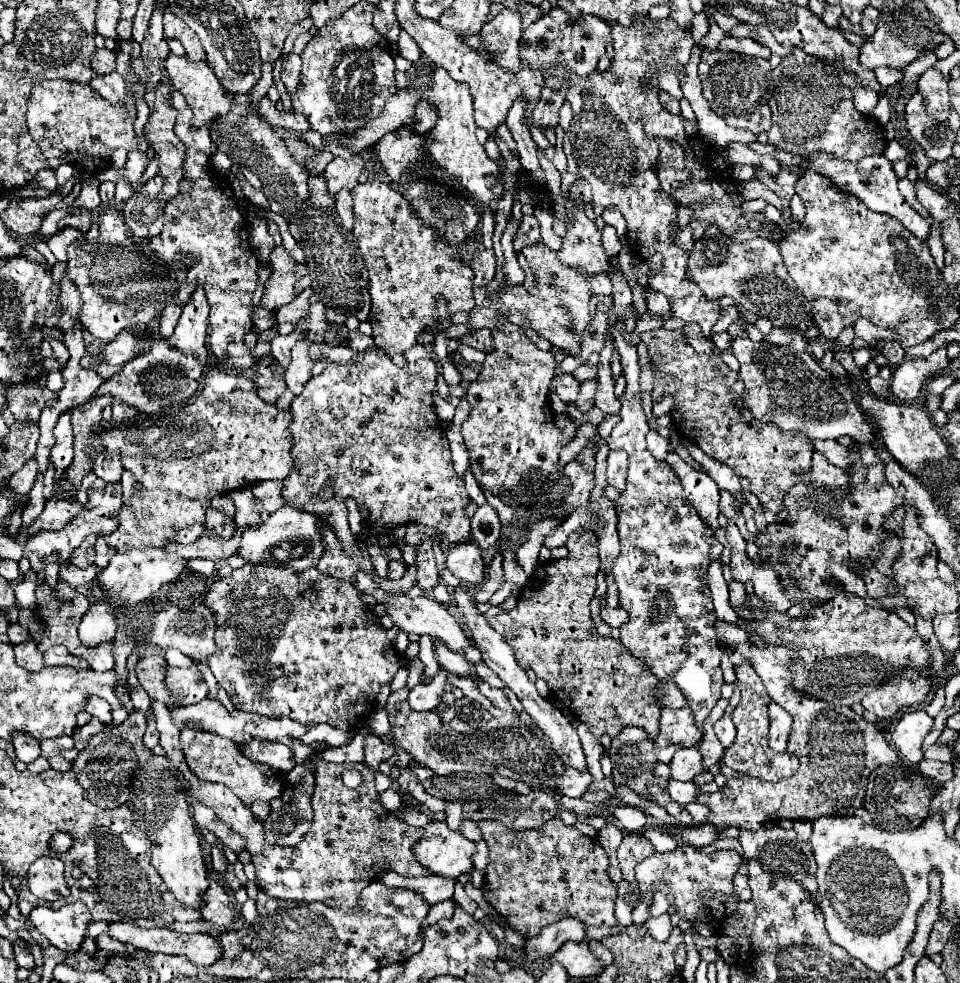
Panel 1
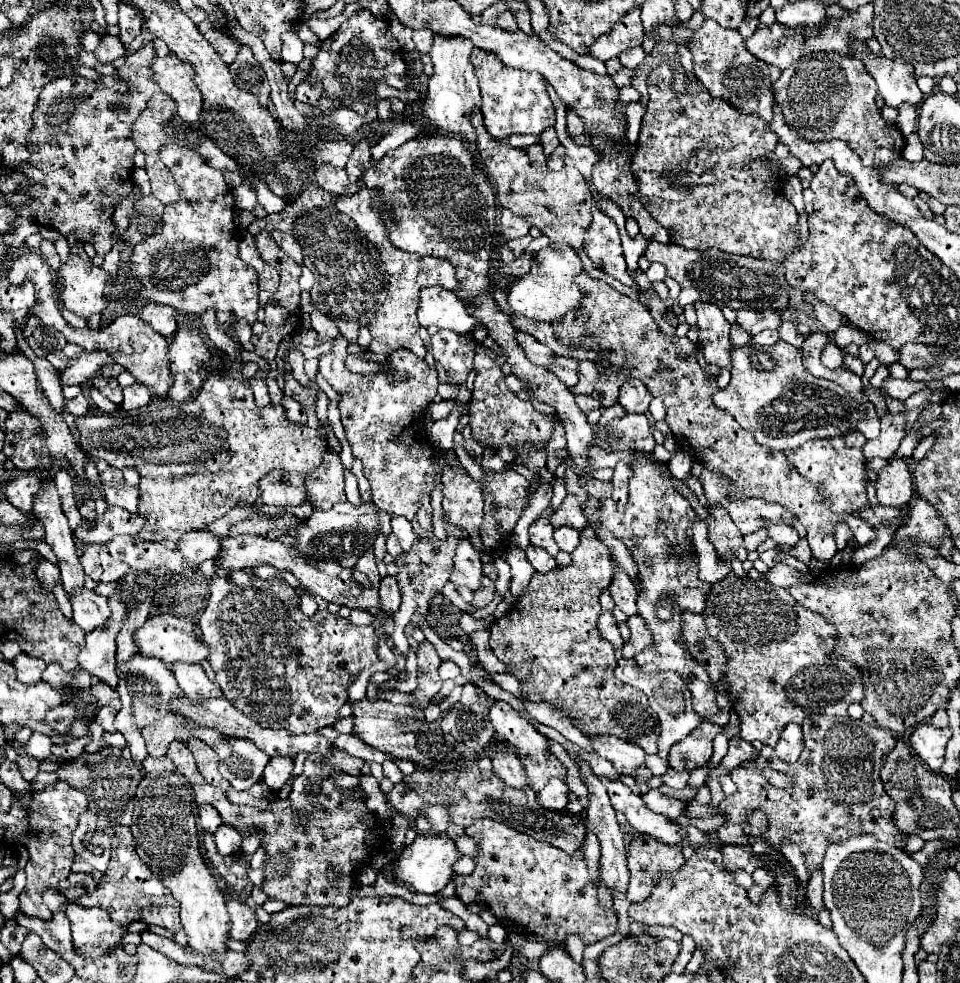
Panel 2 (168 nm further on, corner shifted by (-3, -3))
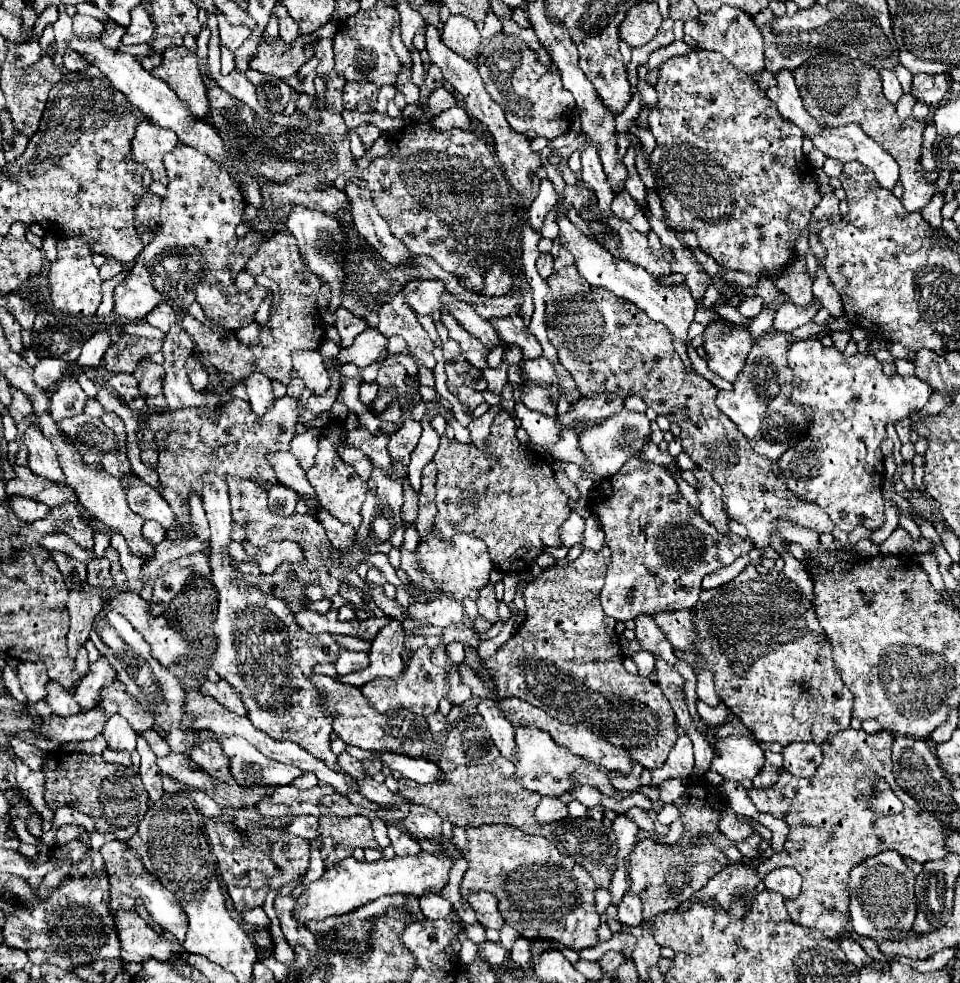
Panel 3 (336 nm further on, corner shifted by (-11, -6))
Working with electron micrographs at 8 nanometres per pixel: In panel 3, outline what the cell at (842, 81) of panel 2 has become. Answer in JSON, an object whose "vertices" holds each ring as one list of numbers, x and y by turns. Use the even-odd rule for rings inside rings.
{"vertices":[[822,53,808,59,794,71,796,85,800,89,800,97,804,101,806,111,820,123,828,127,840,127,856,123,862,131,882,145,900,165,900,183,904,185,902,205,908,211,920,211,936,193,936,187,922,175,920,157,922,157,922,133,926,127,924,119,916,119,914,115,900,119,896,115,896,107,882,93,880,73,866,65,864,61,852,59,850,55,832,55]]}

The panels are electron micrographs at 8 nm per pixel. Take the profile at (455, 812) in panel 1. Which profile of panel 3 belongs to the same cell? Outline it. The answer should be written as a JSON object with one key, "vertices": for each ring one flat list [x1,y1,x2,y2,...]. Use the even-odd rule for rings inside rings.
{"vertices":[[410,805,404,827,414,839,436,839,442,833,442,819,434,811,430,811,430,807]]}

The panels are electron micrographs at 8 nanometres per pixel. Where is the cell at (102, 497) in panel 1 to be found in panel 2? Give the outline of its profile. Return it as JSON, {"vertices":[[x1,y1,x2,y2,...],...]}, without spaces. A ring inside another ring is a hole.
{"vertices":[[108,506,102,516,96,514,94,522,84,520,74,530,72,536,74,536,76,548,82,552,94,542,106,544,114,536,136,534,142,526,144,526,144,518,142,516,134,516,134,514,130,514,130,512,126,512,124,508,118,508,118,506]]}

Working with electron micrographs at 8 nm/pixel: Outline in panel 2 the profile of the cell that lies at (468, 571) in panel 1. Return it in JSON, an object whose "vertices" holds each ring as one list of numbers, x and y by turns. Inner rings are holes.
{"vertices":[[462,538,456,556,454,556,454,570,450,574,450,580,456,586,466,586,470,590,480,588,480,578,482,578,482,560,480,554,472,548,468,538]]}

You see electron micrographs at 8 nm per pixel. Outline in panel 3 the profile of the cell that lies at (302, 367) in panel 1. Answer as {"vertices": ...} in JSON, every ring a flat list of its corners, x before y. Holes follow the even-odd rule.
{"vertices":[[298,349,292,353,294,369,300,379,304,379,306,387,312,391,312,395,322,395,330,387,330,377,324,369,322,355,318,351]]}

